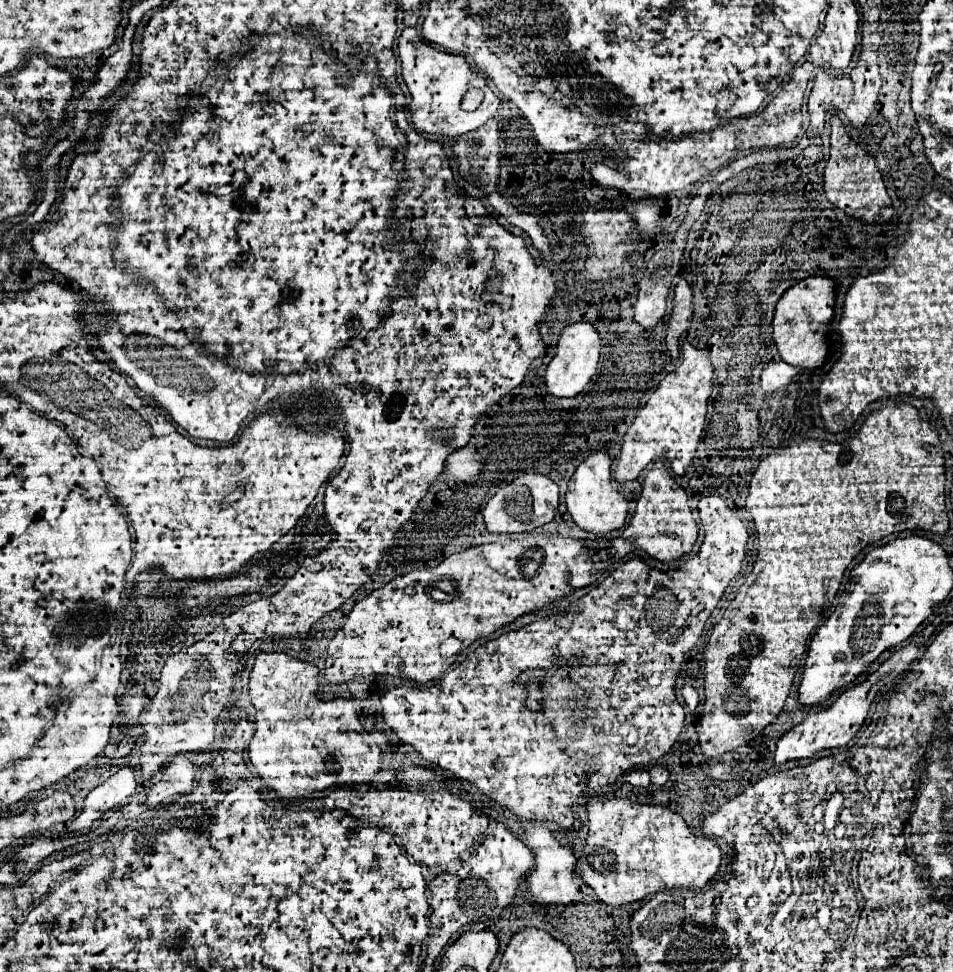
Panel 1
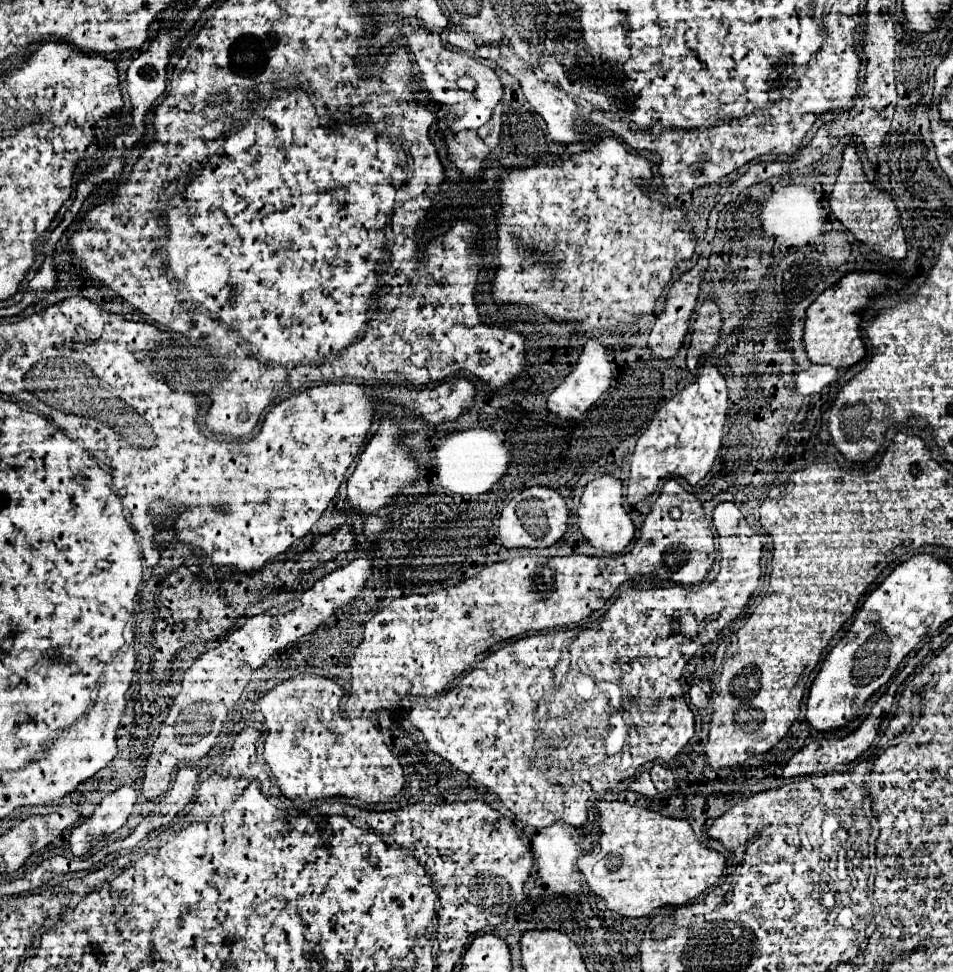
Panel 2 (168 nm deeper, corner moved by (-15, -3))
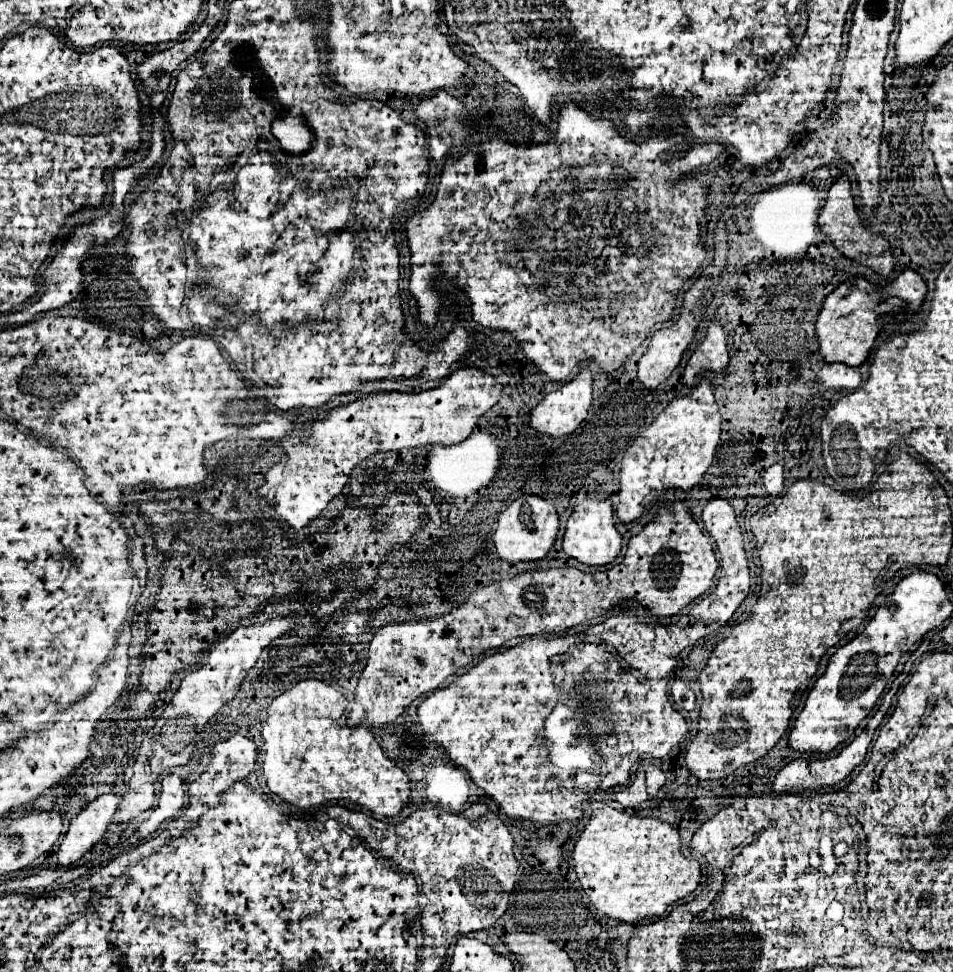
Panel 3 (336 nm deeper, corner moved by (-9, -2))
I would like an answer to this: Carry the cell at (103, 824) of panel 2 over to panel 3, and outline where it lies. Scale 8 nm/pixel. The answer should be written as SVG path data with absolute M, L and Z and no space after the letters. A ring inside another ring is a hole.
M104 794L84 806L76 818L70 820L68 832L64 834L58 846L58 864L72 866L76 864L104 834L118 806L118 796Z

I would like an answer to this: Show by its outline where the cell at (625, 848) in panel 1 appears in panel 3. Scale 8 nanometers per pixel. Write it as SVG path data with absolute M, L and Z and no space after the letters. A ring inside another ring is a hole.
M591 801L590 807L590 822L580 834L572 858L582 890L600 912L634 924L662 916L670 904L696 890L702 878L700 862L682 856L680 836L670 824L620 812L604 802Z

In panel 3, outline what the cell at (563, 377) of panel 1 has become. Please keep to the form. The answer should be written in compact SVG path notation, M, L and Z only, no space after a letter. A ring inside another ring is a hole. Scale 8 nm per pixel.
M582 368L580 374L572 382L544 396L544 400L530 414L530 428L534 428L540 434L554 436L554 438L568 436L574 430L578 430L578 426L584 422L590 404L592 404L592 372L590 368Z

